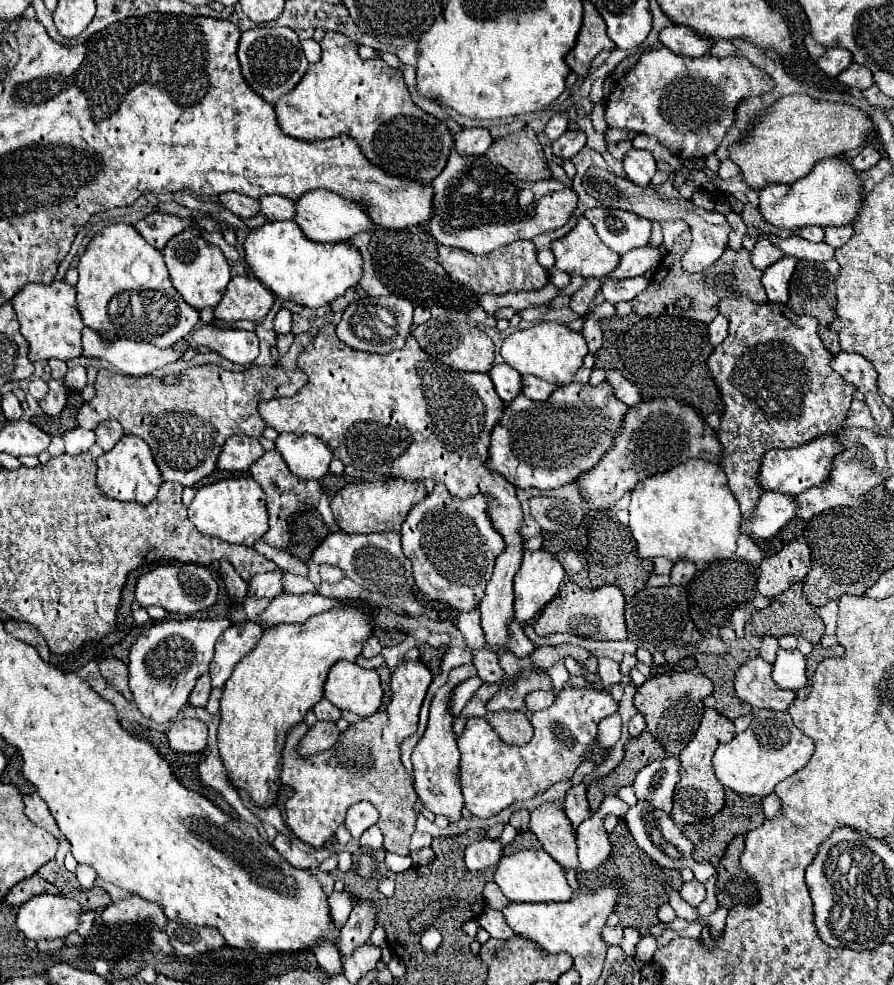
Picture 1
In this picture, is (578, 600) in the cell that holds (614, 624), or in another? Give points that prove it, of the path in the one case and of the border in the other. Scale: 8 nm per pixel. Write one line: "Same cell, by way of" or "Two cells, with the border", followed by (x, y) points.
Same cell, by way of (598, 610)

